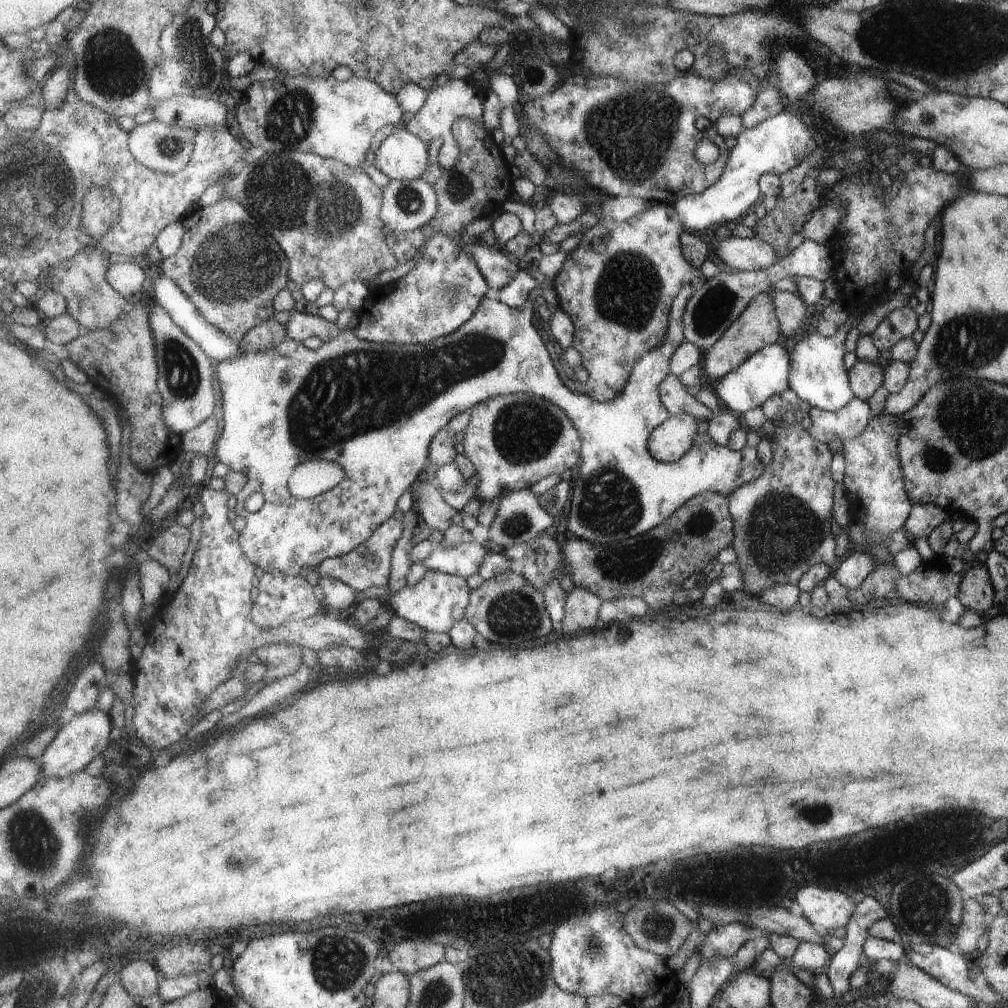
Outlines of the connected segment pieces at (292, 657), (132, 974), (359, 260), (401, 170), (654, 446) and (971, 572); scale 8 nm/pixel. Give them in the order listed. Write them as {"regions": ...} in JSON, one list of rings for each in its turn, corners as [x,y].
{"regions":[[[[274,644],[256,652],[260,663],[267,664],[266,682],[288,678],[303,664],[303,647],[293,644]]],[[[136,960],[129,962],[118,972],[122,985],[133,996],[147,997],[157,993],[161,984],[161,972],[153,968],[149,962]]],[[[282,150],[265,154],[261,160],[236,168],[224,181],[222,198],[235,198],[247,208],[260,226],[279,242],[290,262],[290,279],[298,286],[322,279],[334,292],[350,281],[367,283],[379,274],[399,266],[399,258],[387,243],[382,220],[384,189],[364,168],[355,168],[313,153]]],[[[396,130],[371,161],[392,180],[419,180],[430,169],[430,144],[409,130]]],[[[689,414],[670,415],[651,434],[648,450],[655,460],[676,464],[696,445],[700,420]]],[[[982,564],[961,573],[961,582],[957,588],[957,600],[967,610],[983,612],[993,604],[994,589],[989,574]]]]}

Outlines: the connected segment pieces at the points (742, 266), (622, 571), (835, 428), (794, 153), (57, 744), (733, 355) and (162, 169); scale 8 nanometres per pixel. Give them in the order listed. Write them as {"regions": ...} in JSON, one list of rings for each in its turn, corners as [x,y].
{"regions":[[[[761,238],[713,239],[712,246],[725,265],[739,271],[767,270],[779,262],[775,248]]],[[[705,492],[691,498],[663,525],[646,534],[610,544],[597,544],[567,533],[562,538],[563,558],[575,587],[582,587],[603,601],[643,598],[651,608],[667,608],[693,574],[703,575],[711,561],[734,543],[734,519],[727,496]]],[[[855,396],[833,416],[827,415],[825,411],[819,412],[819,420],[813,416],[813,426],[809,424],[807,429],[811,436],[820,438],[824,443],[834,439],[851,440],[859,436],[872,418],[867,401],[858,400]]],[[[791,108],[761,122],[754,128],[747,128],[739,134],[735,146],[730,150],[725,172],[714,186],[703,193],[689,195],[675,205],[679,220],[686,231],[695,234],[714,230],[745,214],[762,200],[759,180],[763,174],[779,176],[799,165],[815,148],[815,142],[807,129],[806,119]]],[[[98,706],[93,710],[75,715],[73,719],[59,729],[53,742],[41,755],[39,762],[42,763],[42,775],[63,778],[85,770],[99,755],[113,746],[109,740],[111,730],[113,730],[111,718],[105,712],[101,712]]],[[[769,291],[759,294],[755,302],[747,306],[747,310],[739,316],[739,319],[725,332],[713,348],[706,353],[705,362],[701,366],[701,372],[711,380],[713,384],[721,382],[723,378],[731,374],[731,370],[737,370],[743,362],[747,362],[753,354],[766,349],[781,338],[782,327],[780,326],[778,311],[775,310],[773,296]]],[[[152,119],[146,124],[141,123],[130,132],[130,151],[137,163],[145,166],[150,171],[155,171],[159,174],[177,174],[190,164],[190,160],[195,154],[198,136],[199,132],[195,128],[186,128],[185,126],[179,126],[179,124],[170,124],[163,122],[163,120]]]]}

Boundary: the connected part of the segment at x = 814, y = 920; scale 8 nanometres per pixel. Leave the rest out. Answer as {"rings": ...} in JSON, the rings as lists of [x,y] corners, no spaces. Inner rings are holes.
{"rings":[[[818,886],[799,890],[795,903],[799,914],[821,931],[845,927],[856,906],[851,895]]]}

